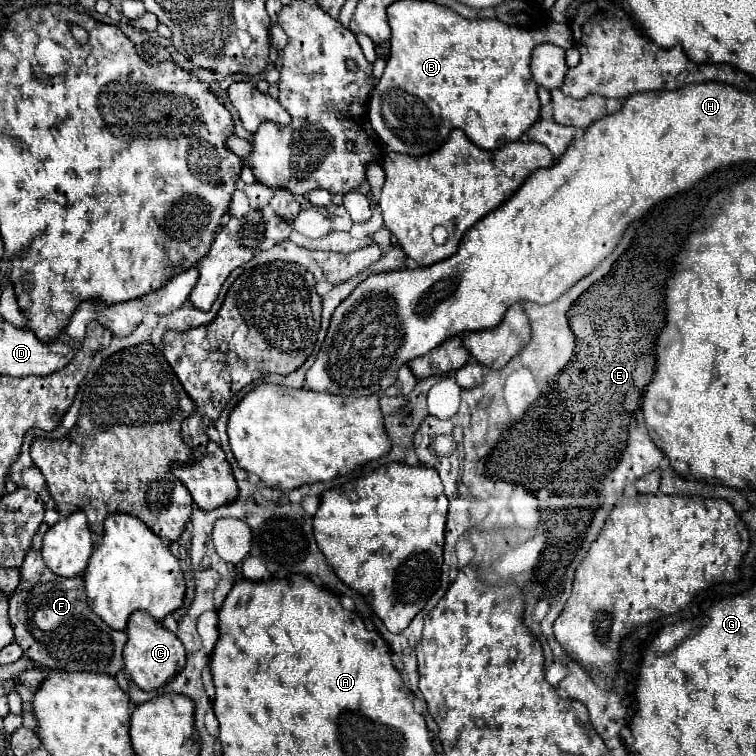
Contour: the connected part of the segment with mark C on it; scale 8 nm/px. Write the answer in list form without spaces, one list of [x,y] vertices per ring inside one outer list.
[[[134,612],[128,618],[126,634],[128,634],[128,640],[124,644],[124,668],[138,688],[146,692],[154,690],[162,686],[164,682],[168,682],[172,676],[176,676],[176,672],[182,670],[186,662],[186,652],[184,652],[182,642],[172,632],[162,628],[160,622],[152,620],[148,614]]]

